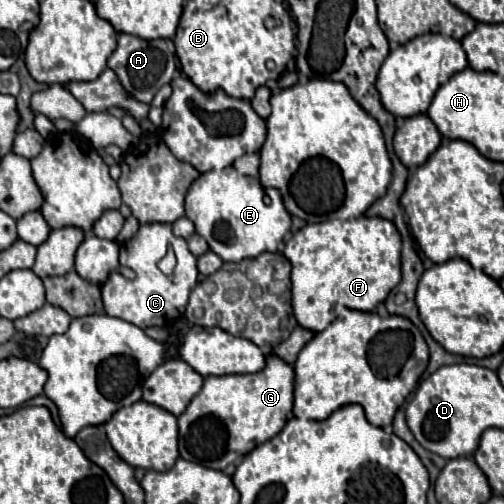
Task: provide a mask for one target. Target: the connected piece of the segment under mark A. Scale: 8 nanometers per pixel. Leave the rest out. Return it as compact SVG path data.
M119 34L119 44L109 56L107 66L117 74L125 90L137 100L151 104L155 92L173 80L175 54L169 50L165 40L143 40L133 34Z

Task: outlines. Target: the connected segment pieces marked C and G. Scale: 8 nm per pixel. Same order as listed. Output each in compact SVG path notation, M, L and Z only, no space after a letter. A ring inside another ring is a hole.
M161 222L141 224L135 236L121 244L119 262L121 266L131 268L135 272L135 278L127 280L123 274L111 272L109 278L101 284L103 306L109 316L123 318L127 322L133 322L139 328L149 328L149 326L169 328L173 326L173 322L177 322L185 314L189 294L193 286L197 284L197 258L187 248L187 240L177 238L171 232L171 224L161 224ZM169 244L175 250L177 268L173 270L171 276L165 276L157 268L157 260L165 256Z
M267 354L265 368L255 374L207 376L201 392L179 416L179 454L181 458L225 470L237 464L249 450L267 442L285 426L293 408L293 366L277 354Z

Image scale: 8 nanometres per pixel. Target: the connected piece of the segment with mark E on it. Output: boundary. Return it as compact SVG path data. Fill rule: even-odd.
M233 166L201 174L185 196L185 216L207 240L209 248L225 262L255 258L263 252L277 252L279 242L291 228L291 216L281 202L277 188L263 188L257 178L239 174Z

